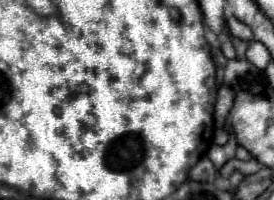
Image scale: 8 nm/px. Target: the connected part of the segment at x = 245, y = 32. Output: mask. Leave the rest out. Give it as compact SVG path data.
M230 17L226 23L228 23L228 27L230 27L230 31L232 31L234 37L244 39L244 41L252 41L252 29L248 25L240 23L236 17Z

